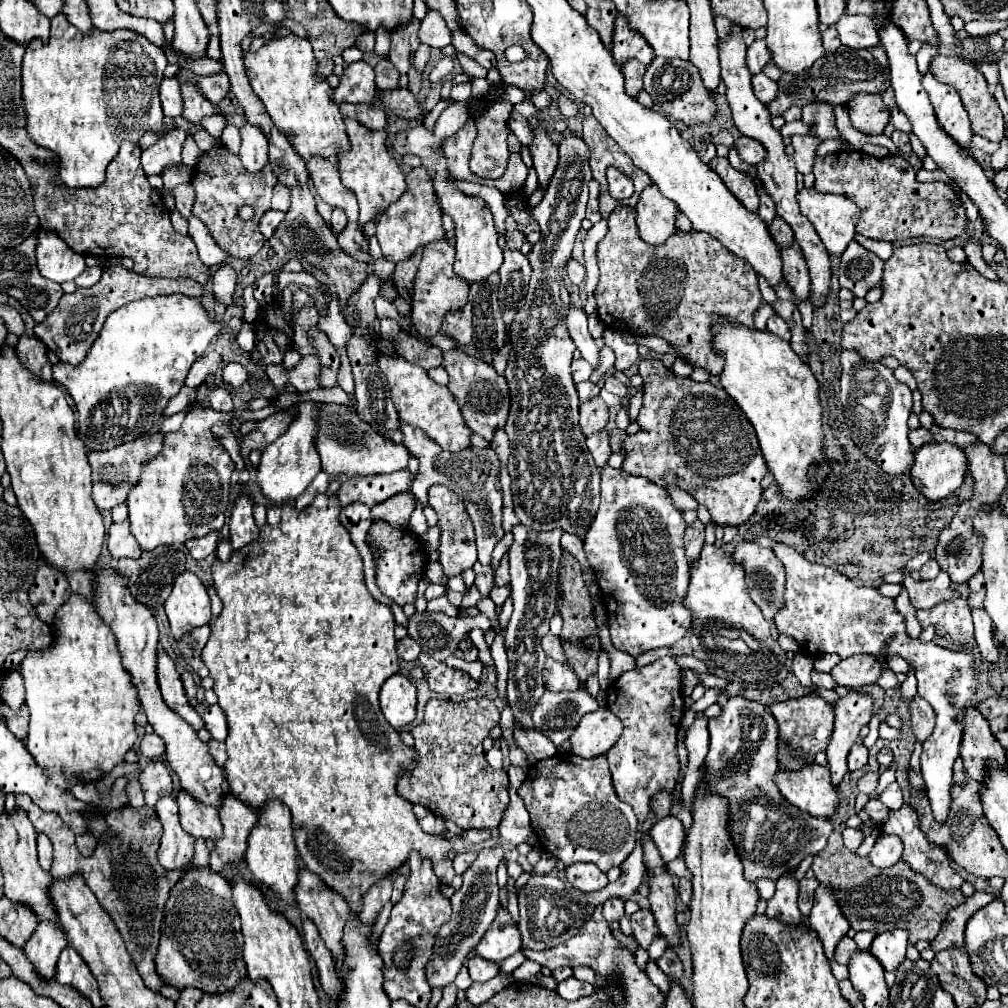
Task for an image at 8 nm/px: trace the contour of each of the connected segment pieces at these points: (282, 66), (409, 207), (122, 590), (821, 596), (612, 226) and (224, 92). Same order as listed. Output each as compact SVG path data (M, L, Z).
M289 34L289 36L283 36L283 38L273 38L273 40L265 42L255 52L245 50L245 66L247 66L249 82L255 90L255 94L265 104L267 114L271 116L275 126L283 134L293 134L293 148L299 156L311 158L313 154L319 154L319 156L335 160L339 150L349 148L349 140L347 140L347 134L345 134L345 124L343 124L339 106L333 102L333 96L331 96L333 88L327 84L327 78L319 78L317 60L313 56L313 48L311 48L309 40L303 40L295 34Z
M423 166L413 168L407 174L407 190L405 194L381 214L377 220L377 240L381 244L381 252L387 260L399 262L409 258L419 244L429 244L435 240L441 240L445 236L445 230L441 228L441 206L435 200L435 190L431 184L429 174L425 172Z
M111 566L95 570L93 602L95 602L95 608L101 614L101 618L111 626L113 634L117 636L117 646L123 656L123 666L133 676L133 682L137 686L139 700L147 714L149 724L163 738L163 742L167 746L165 758L171 764L171 768L175 770L175 774L179 776L183 790L187 790L191 796L195 796L203 804L219 806L221 796L223 796L223 780L225 780L223 768L219 768L213 762L207 744L197 738L195 730L183 718L179 718L161 698L157 674L155 674L155 670L157 670L155 658L157 658L157 642L159 642L155 616L151 614L151 610L145 604L137 602L129 594L129 586L125 586L125 578L121 578L121 574L117 574L117 570Z
M775 544L773 554L783 562L787 570L785 584L785 608L777 612L775 624L779 632L789 634L809 654L839 654L849 658L853 654L881 654L885 646L887 656L901 656L907 660L917 676L919 694L933 706L937 714L937 726L933 734L923 742L921 774L931 800L933 816L937 822L945 822L949 810L949 786L953 778L953 762L961 746L961 718L965 718L967 702L979 688L977 658L965 646L943 648L935 642L921 642L909 638L905 628L905 616L897 612L895 600L881 596L875 588L855 586L843 574L823 564L813 564L797 554L787 544Z
M619 204L607 218L607 222L609 232L597 246L597 264L601 270L601 278L595 288L595 300L601 322L607 324L611 330L629 332L633 336L661 336L675 344L681 358L685 358L689 364L705 368L713 376L719 374L723 370L725 358L721 358L721 352L713 346L711 320L713 316L719 316L723 320L743 324L753 330L753 314L761 304L757 274L751 270L749 264L745 264L743 270L743 262L739 258L733 258L733 254L729 254L727 250L719 250L717 240L709 238L709 234L703 232L691 230L689 234L685 234L679 230L661 246L649 246L637 234L633 206Z
M177 72L177 78L183 78L183 80L193 80L193 82L197 82L199 86L203 86L201 88L201 92L203 94L207 94L207 98L217 106L221 100L225 100L229 94L231 94L231 90L229 90L229 78L223 74L217 74L217 76L205 76L205 78L201 78L201 76L193 76L191 72Z

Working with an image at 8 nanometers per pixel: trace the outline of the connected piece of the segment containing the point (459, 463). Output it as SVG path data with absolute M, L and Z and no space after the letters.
M401 424L401 434L405 438L405 446L409 446L411 454L419 460L419 472L411 486L411 492L419 498L422 507L425 507L428 504L426 494L429 486L433 486L433 484L449 486L463 500L467 514L475 526L475 543L477 552L479 552L479 562L483 566L491 566L493 548L505 534L505 530L501 526L503 502L501 502L501 488L499 488L499 460L497 460L495 450L491 446L489 448L471 446L463 452L449 454L449 452L441 450L433 440L429 440L425 436L423 430L419 430L415 426Z

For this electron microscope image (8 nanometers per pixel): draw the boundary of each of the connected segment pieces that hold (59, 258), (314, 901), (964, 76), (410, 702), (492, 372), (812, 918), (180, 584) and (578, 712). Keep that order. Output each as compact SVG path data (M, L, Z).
M37 228L35 234L37 234L37 266L41 276L63 284L67 280L75 280L87 268L85 258L69 250L69 246L65 246L65 242L61 242L61 238L57 238L57 234L53 234L51 230Z
M301 868L297 890L295 890L295 902L301 908L301 912L315 922L315 926L321 932L321 938L329 946L331 954L337 958L343 958L343 926L355 912L351 906L341 898L341 894L333 894L317 874L309 874L309 870Z
M939 54L937 58L933 58L931 62L931 72L935 74L937 80L945 82L945 84L951 84L957 88L961 100L963 100L963 106L965 110L969 112L969 118L971 118L971 130L991 142L1001 142L1001 138L1005 136L1005 120L1003 120L1003 114L997 106L997 100L993 98L993 94L987 90L987 82L983 78L983 74L977 70L977 66L961 60L961 58L955 58L955 56L943 56Z
M393 674L391 678L385 680L379 694L381 712L395 730L415 720L415 704L417 704L415 696L417 688L407 676Z
M461 350L445 352L443 368L449 374L449 390L453 392L467 426L475 434L479 434L487 442L491 442L497 428L505 428L505 422L509 418L509 386L507 386L505 378L501 374L497 374L497 370L491 364L481 362L479 358L467 356Z
M821 884L815 890L815 904L809 914L807 926L819 934L825 948L825 956L831 960L837 942L849 930L849 920L841 914L841 908L837 906L837 894L833 894L831 886Z
M183 572L173 582L171 596L165 602L165 612L171 622L171 632L179 640L191 628L211 620L211 602L207 588L193 572Z
M577 688L573 692L547 690L533 710L533 722L535 728L551 738L559 748L559 744L573 734L577 722L597 708L597 700L585 688Z

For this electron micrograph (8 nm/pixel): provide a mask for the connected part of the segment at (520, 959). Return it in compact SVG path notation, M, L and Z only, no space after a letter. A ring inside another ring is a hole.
M521 952L509 956L509 958L501 964L501 972L513 972L513 970L517 970L525 960L527 960L527 958L525 958Z

